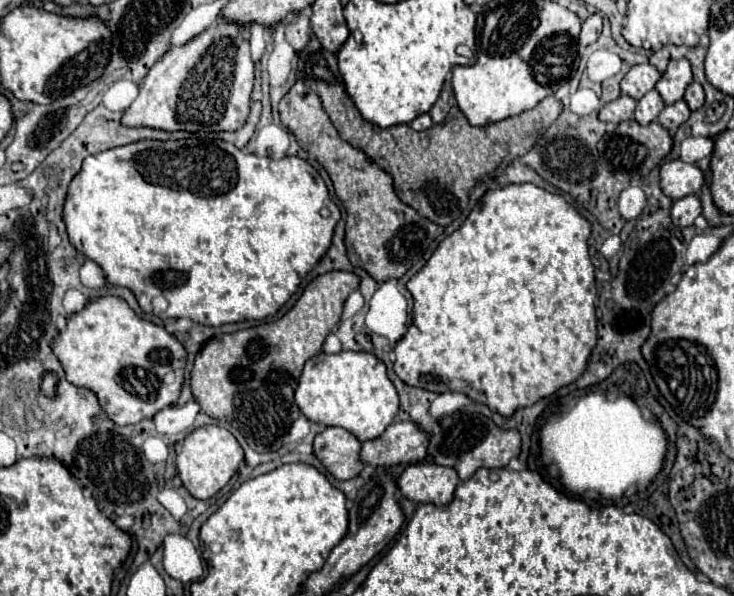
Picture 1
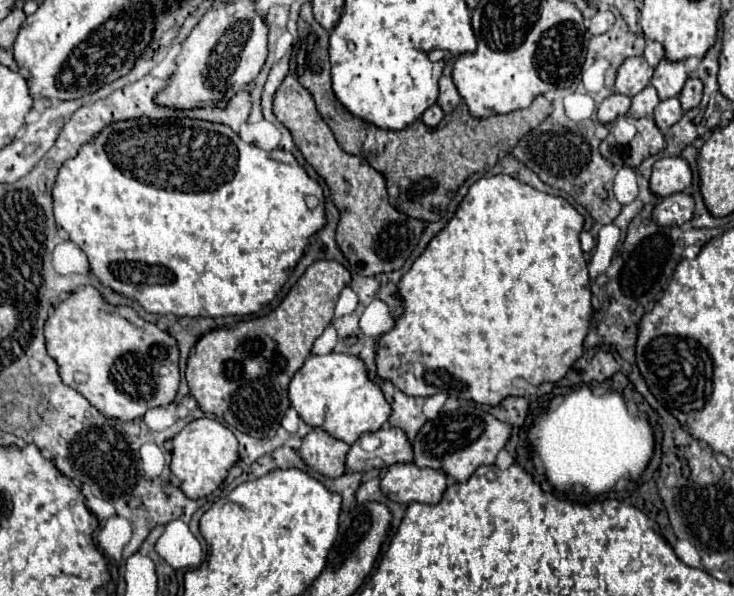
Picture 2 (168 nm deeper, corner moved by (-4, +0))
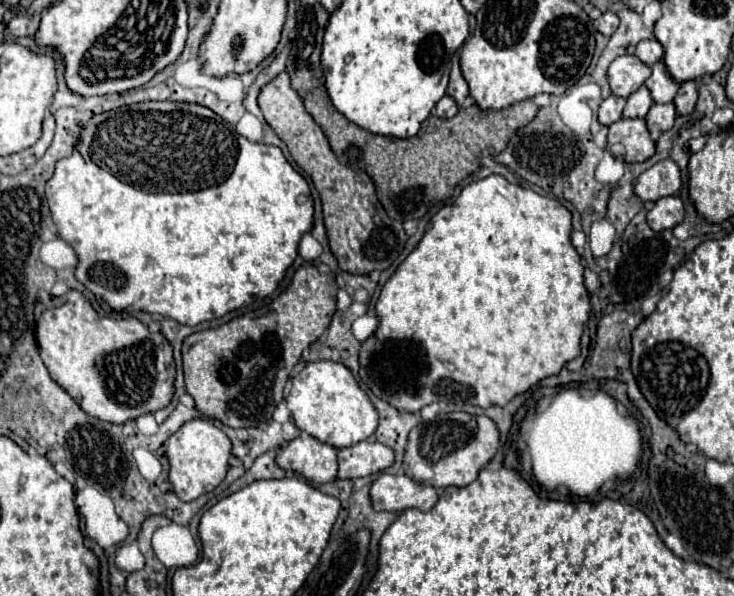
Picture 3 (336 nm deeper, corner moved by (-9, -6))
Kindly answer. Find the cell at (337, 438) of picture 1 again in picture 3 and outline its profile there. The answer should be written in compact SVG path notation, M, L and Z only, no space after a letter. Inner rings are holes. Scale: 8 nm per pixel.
M303 433L289 441L277 455L277 465L291 469L313 483L329 483L337 479L337 449Z

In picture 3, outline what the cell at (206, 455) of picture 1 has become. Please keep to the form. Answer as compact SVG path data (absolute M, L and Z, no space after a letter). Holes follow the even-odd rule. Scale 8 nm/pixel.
M193 419L187 421L175 435L167 439L167 459L171 465L169 481L175 487L175 493L181 501L193 501L205 493L211 493L217 485L223 483L227 469L229 469L229 457L233 443L231 439L215 427L207 419Z

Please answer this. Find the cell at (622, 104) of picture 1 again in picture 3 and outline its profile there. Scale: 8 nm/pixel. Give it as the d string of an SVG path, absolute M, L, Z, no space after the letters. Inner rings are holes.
M611 95L607 99L603 99L601 107L599 107L599 123L609 127L613 125L615 121L619 121L623 117L623 109L625 109L625 99L623 97L617 97L617 95Z

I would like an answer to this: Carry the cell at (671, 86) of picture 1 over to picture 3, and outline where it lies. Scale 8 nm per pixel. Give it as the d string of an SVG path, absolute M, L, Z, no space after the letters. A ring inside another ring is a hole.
M663 61L655 63L651 67L651 77L647 79L645 87L651 91L651 97L655 103L671 103L679 91L679 83L667 73L667 67Z

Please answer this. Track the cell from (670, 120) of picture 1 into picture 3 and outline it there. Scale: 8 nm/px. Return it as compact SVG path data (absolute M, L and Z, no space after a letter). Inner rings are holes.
M665 103L665 105L653 105L651 111L647 113L647 127L651 131L653 137L669 131L675 123L677 111L673 103Z

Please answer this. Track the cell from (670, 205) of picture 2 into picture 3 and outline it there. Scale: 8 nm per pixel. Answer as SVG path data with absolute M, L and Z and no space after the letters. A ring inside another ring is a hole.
M663 197L647 213L647 223L653 231L673 229L685 221L685 205L679 197Z

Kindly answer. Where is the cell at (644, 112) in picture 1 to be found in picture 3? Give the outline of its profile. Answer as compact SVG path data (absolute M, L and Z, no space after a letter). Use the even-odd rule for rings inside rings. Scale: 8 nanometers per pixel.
M641 87L639 91L635 91L631 97L627 97L627 107L623 111L623 117L631 117L631 119L645 119L651 105L655 101L651 99L651 93L647 91L647 87Z

